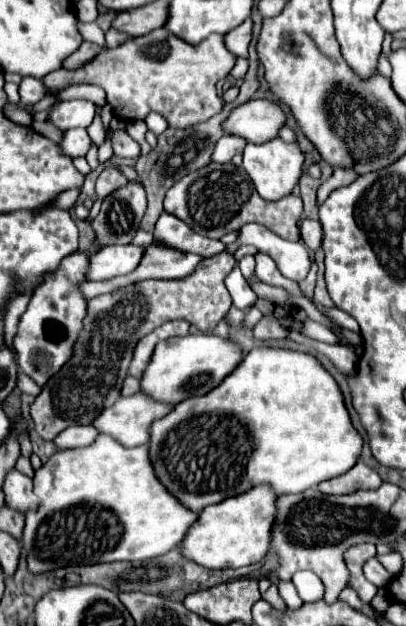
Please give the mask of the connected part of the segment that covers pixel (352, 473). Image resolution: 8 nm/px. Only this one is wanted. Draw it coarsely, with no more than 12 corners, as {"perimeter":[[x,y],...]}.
{"perimeter":[[359,460],[349,472],[319,484],[323,494],[381,486],[379,474]]}

